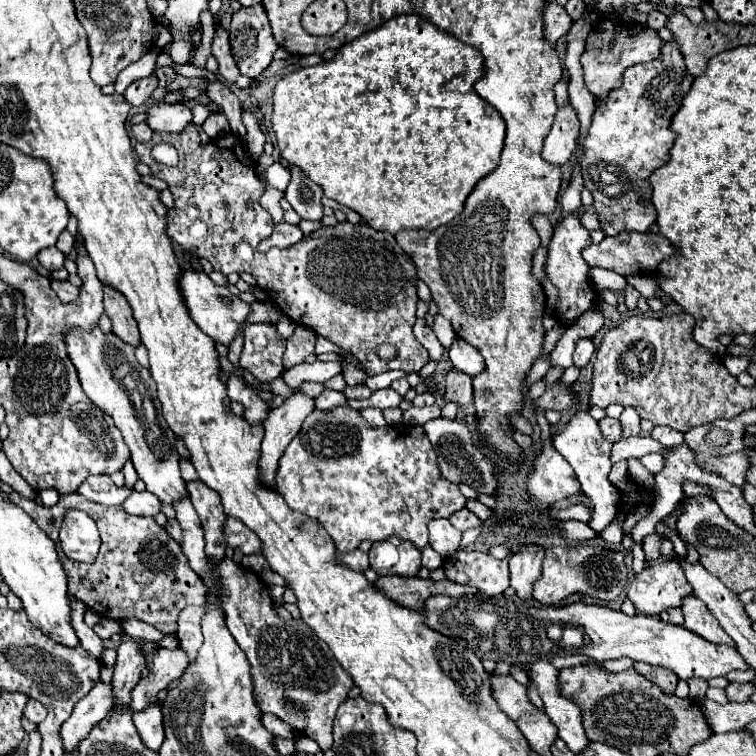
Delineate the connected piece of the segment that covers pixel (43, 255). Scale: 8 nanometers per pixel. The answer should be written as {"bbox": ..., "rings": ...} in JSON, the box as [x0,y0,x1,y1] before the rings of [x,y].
{"bbox":[38,247,66,271],"rings":[[[46,247],[38,253],[38,261],[42,267],[46,267],[48,271],[54,271],[54,269],[60,269],[64,267],[64,261],[66,261],[66,255],[62,251],[58,251],[56,247]]]}

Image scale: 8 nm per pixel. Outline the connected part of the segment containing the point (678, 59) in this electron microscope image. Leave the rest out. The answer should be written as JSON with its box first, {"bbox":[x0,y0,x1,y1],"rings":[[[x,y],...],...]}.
{"bbox":[582,41,694,235],"rings":[[[670,41],[662,49],[662,57],[650,63],[628,67],[624,71],[622,85],[608,93],[606,101],[596,101],[596,113],[592,115],[588,137],[584,139],[582,177],[584,187],[594,197],[594,207],[606,235],[618,235],[620,231],[648,231],[648,227],[656,221],[656,209],[652,203],[652,189],[648,177],[656,167],[668,161],[668,151],[676,137],[676,133],[670,129],[672,115],[680,109],[680,103],[690,91],[692,81],[694,77],[688,73],[678,45]]]}

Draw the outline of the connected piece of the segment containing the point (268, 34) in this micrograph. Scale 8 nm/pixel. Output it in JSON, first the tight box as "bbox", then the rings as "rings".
{"bbox":[230,5,278,77],"rings":[[[262,5],[242,7],[232,15],[230,47],[244,77],[258,77],[272,63],[278,45]]]}

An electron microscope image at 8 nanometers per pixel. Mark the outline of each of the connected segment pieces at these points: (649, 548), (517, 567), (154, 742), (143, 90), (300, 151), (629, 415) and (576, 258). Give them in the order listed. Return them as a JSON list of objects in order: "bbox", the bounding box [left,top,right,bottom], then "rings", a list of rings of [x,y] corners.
[{"bbox":[646,533,660,563],"rings":[[[652,533],[650,537],[646,537],[646,561],[650,563],[650,559],[656,559],[658,557],[658,553],[656,553],[656,549],[660,547],[660,535],[658,533]]]},{"bbox":[508,545,542,601],"rings":[[[532,545],[526,547],[524,553],[516,553],[508,559],[510,565],[510,587],[516,589],[516,597],[522,601],[532,599],[532,587],[534,587],[534,573],[540,573],[542,561],[540,559],[542,547]]]},{"bbox":[134,703,164,751],"rings":[[[154,703],[148,709],[134,713],[134,725],[144,741],[144,745],[148,745],[152,751],[158,751],[162,741],[164,741],[164,725],[162,725],[162,705]]]},{"bbox":[124,75,158,107],"rings":[[[154,75],[146,77],[146,79],[138,79],[124,91],[124,97],[132,107],[140,107],[152,95],[152,91],[156,87],[158,87],[158,77],[154,77]]]},{"bbox":[272,15,504,233],"rings":[[[400,15],[392,21],[386,21],[382,27],[374,29],[372,33],[364,33],[364,37],[356,37],[356,41],[350,41],[348,45],[342,45],[334,59],[322,61],[314,67],[302,67],[296,71],[286,73],[274,87],[274,113],[272,113],[272,129],[276,133],[280,155],[302,167],[302,171],[314,181],[320,183],[324,189],[324,195],[338,201],[340,205],[356,211],[366,219],[368,225],[380,231],[398,233],[400,229],[424,229],[434,231],[440,225],[452,221],[456,215],[462,213],[464,201],[474,189],[474,185],[488,175],[488,171],[496,169],[496,163],[500,161],[500,151],[504,145],[504,121],[500,113],[486,103],[478,93],[474,93],[474,83],[484,77],[484,57],[478,49],[458,41],[456,37],[444,33],[442,29],[436,29],[432,23],[424,21],[424,17],[416,15]]]},{"bbox":[620,407,640,437],"rings":[[[624,407],[620,421],[622,421],[622,427],[624,427],[624,437],[632,437],[632,435],[640,433],[640,417],[638,417],[634,407]]]},{"bbox":[546,213,596,325],"rings":[[[568,213],[554,229],[554,237],[550,241],[550,249],[548,249],[548,259],[546,259],[546,275],[550,277],[550,281],[560,289],[560,301],[558,301],[558,313],[556,317],[570,325],[574,323],[584,311],[588,311],[594,301],[596,301],[596,291],[592,287],[592,283],[588,281],[588,265],[582,259],[582,249],[588,247],[592,243],[590,239],[590,231],[582,225],[582,215],[578,213]]]}]

